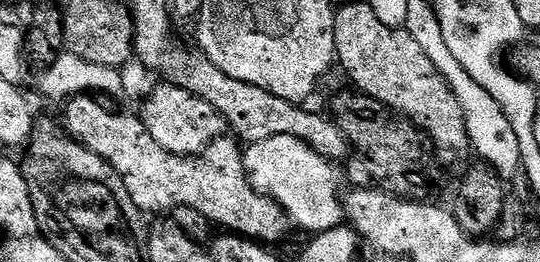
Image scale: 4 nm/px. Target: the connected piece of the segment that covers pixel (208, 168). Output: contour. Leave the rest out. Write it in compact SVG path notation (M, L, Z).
M75 97L65 104L64 130L70 138L77 139L104 157L104 161L108 161L112 169L120 173L128 188L128 197L136 201L142 212L170 213L177 206L190 206L202 213L215 228L222 227L218 229L266 245L280 242L292 231L286 210L275 199L267 199L255 191L250 183L237 138L220 138L211 147L205 147L200 155L177 155L155 141L137 114L109 111L104 104L94 99L97 98Z

